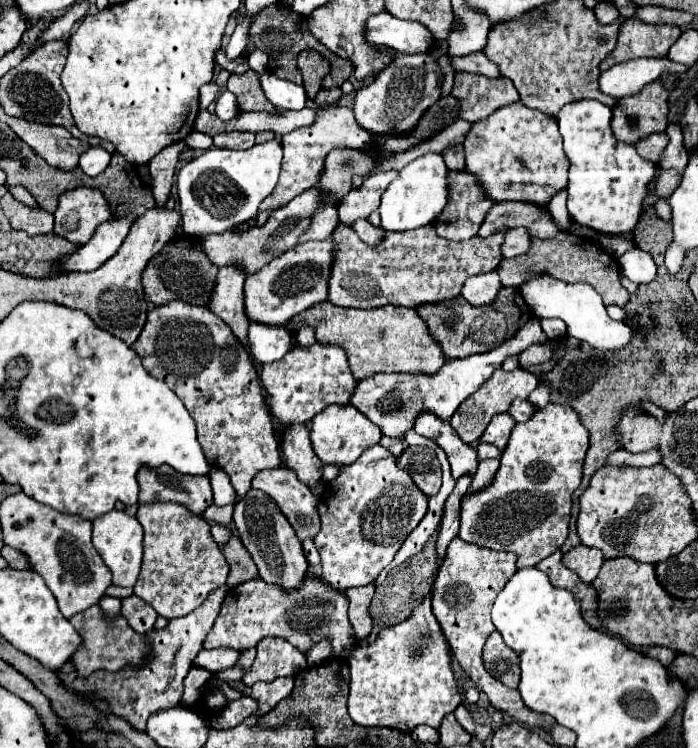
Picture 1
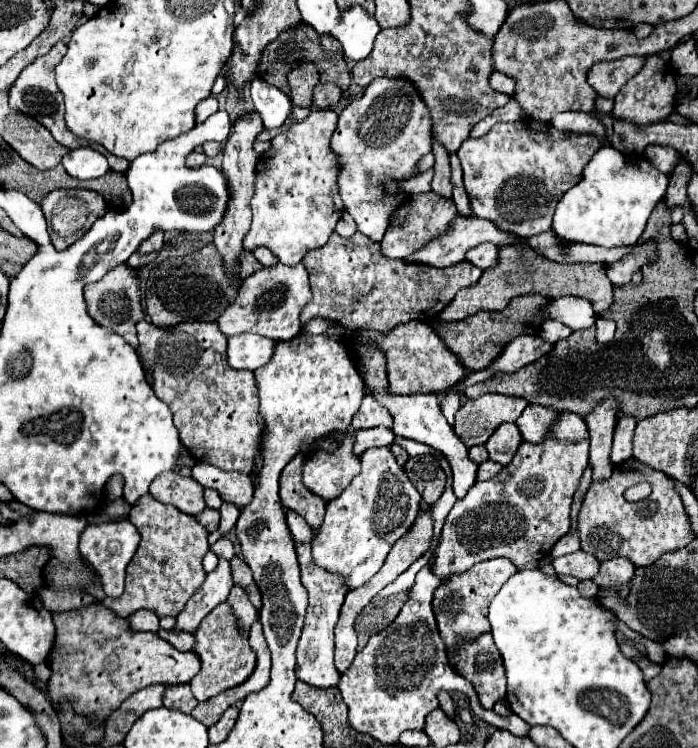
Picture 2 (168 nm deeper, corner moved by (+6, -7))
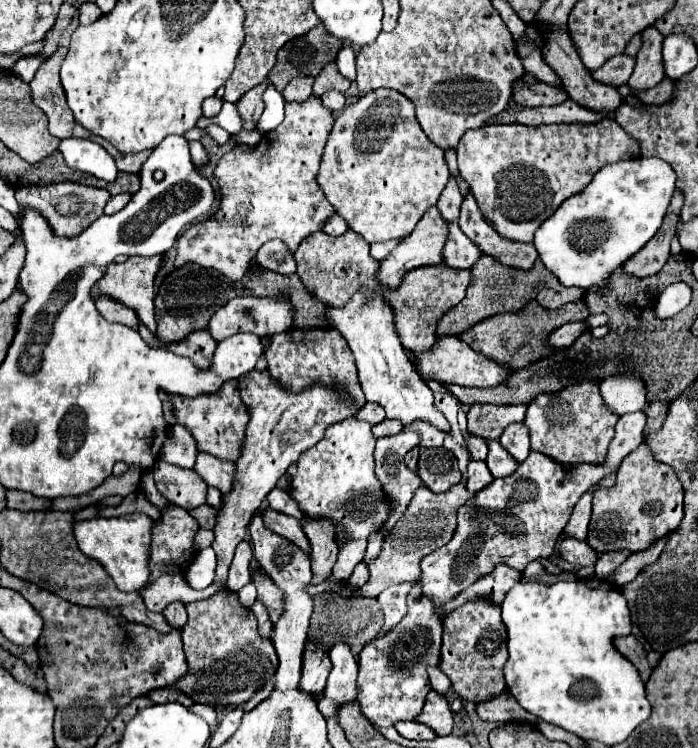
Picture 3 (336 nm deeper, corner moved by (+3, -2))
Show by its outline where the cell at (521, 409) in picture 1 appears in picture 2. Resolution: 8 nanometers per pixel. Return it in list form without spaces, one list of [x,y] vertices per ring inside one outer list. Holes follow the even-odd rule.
[[[526,406],[522,416],[516,420],[516,426],[522,432],[522,438],[526,442],[542,442],[548,436],[550,424],[558,418],[558,410],[546,408],[546,406]]]

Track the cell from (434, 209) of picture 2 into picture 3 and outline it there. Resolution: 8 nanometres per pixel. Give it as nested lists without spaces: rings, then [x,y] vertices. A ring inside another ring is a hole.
[[[391,239],[391,241],[383,241],[383,243],[373,243],[371,245],[371,255],[377,259],[377,261],[383,261],[403,239]]]

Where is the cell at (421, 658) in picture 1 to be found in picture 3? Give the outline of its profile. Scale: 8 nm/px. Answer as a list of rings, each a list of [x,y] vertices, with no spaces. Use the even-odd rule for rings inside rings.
[[[417,581],[413,585],[413,589],[407,595],[407,615],[401,619],[401,623],[397,623],[395,627],[391,627],[389,633],[375,637],[373,641],[369,641],[363,651],[359,653],[359,675],[357,675],[357,703],[361,705],[361,713],[375,725],[375,727],[393,727],[399,721],[415,721],[425,705],[425,697],[431,691],[429,685],[429,677],[427,677],[427,669],[431,665],[439,665],[441,661],[441,617],[437,607],[433,607],[433,601],[423,595],[421,591],[421,583]]]

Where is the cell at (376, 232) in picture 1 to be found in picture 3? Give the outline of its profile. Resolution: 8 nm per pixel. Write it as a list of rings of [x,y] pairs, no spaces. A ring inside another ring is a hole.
[[[335,213],[335,215],[333,215],[333,219],[325,225],[325,229],[323,229],[323,231],[325,231],[325,233],[329,233],[329,235],[335,235],[335,237],[337,237],[337,235],[343,235],[347,229],[349,229],[347,221],[345,221],[341,215],[337,215],[337,213]]]

